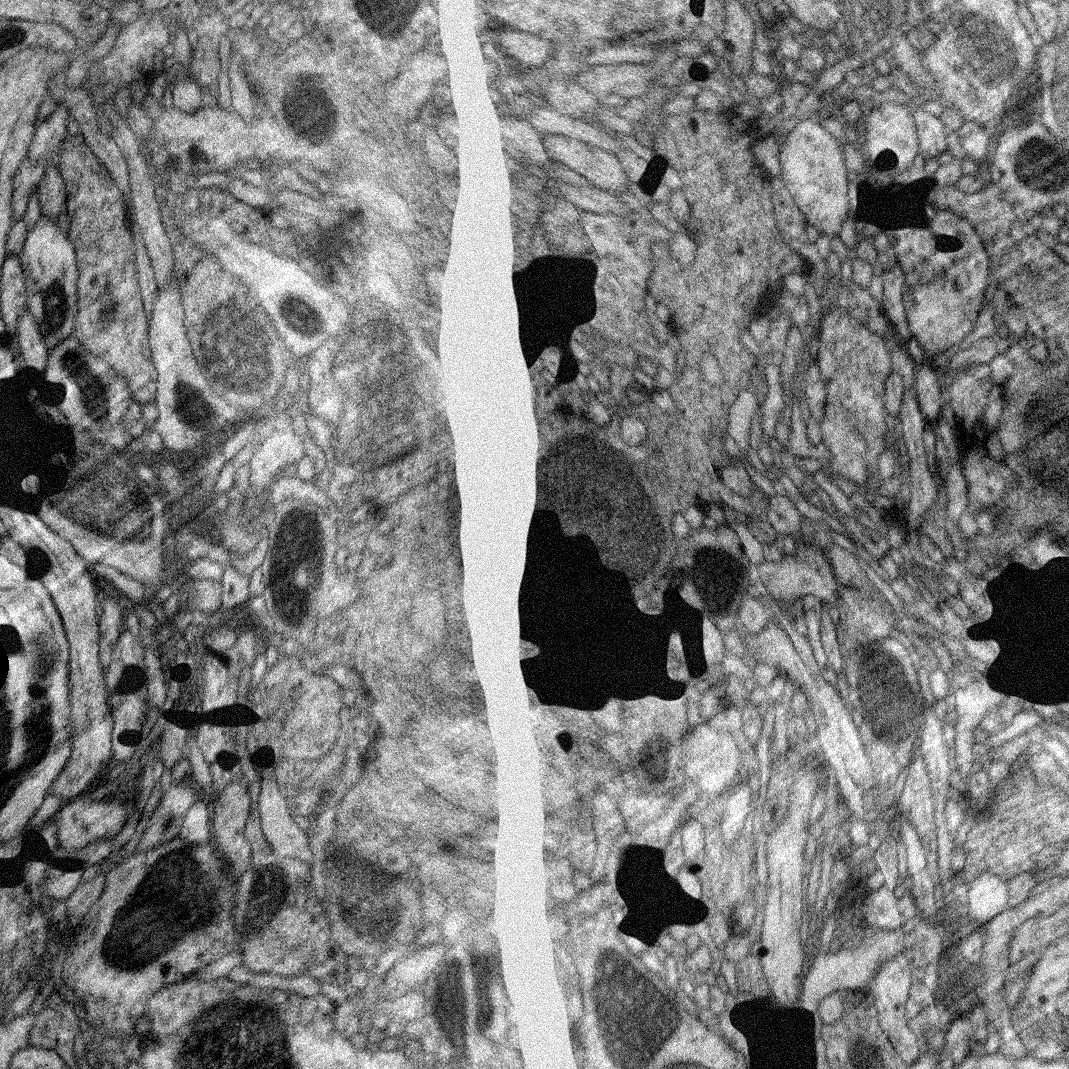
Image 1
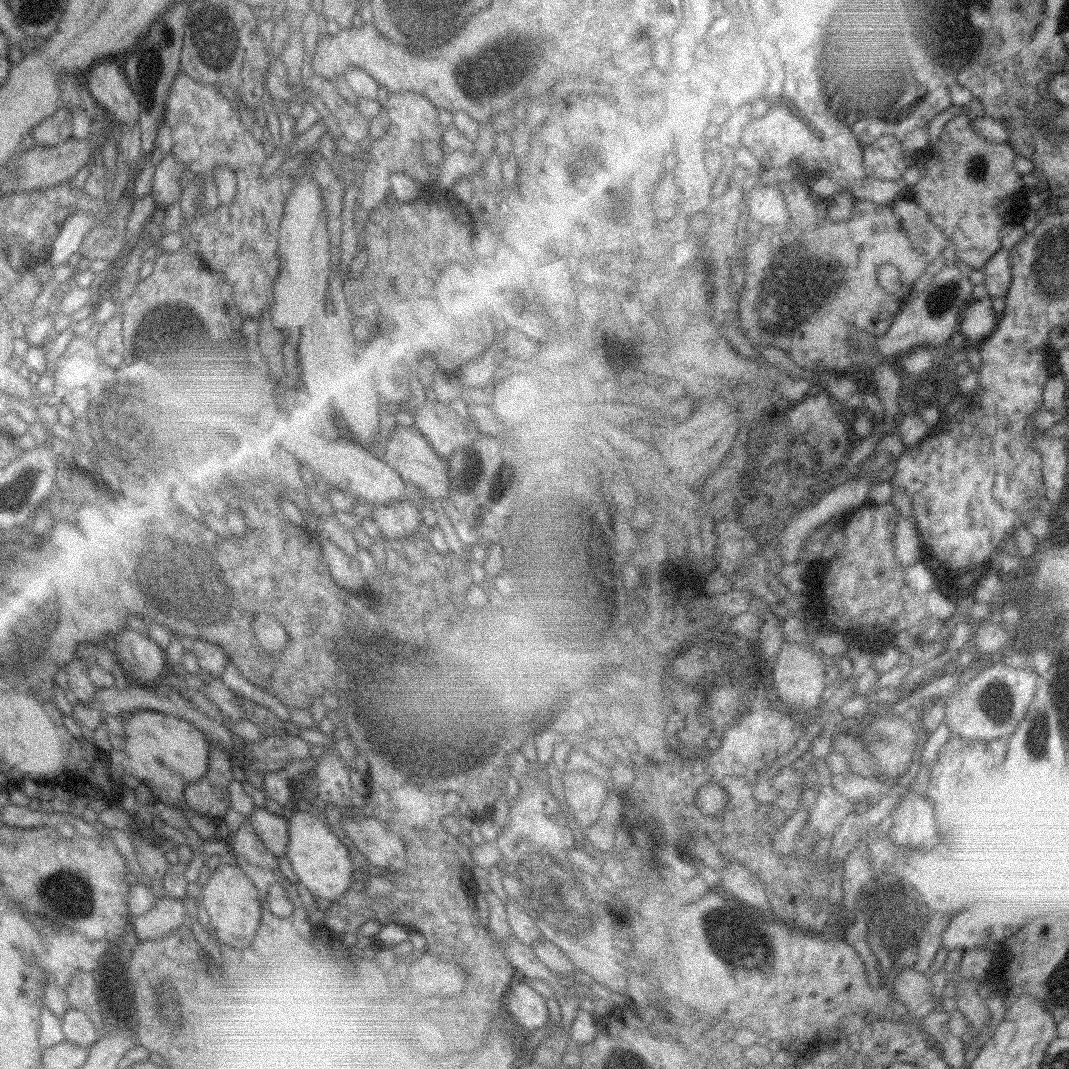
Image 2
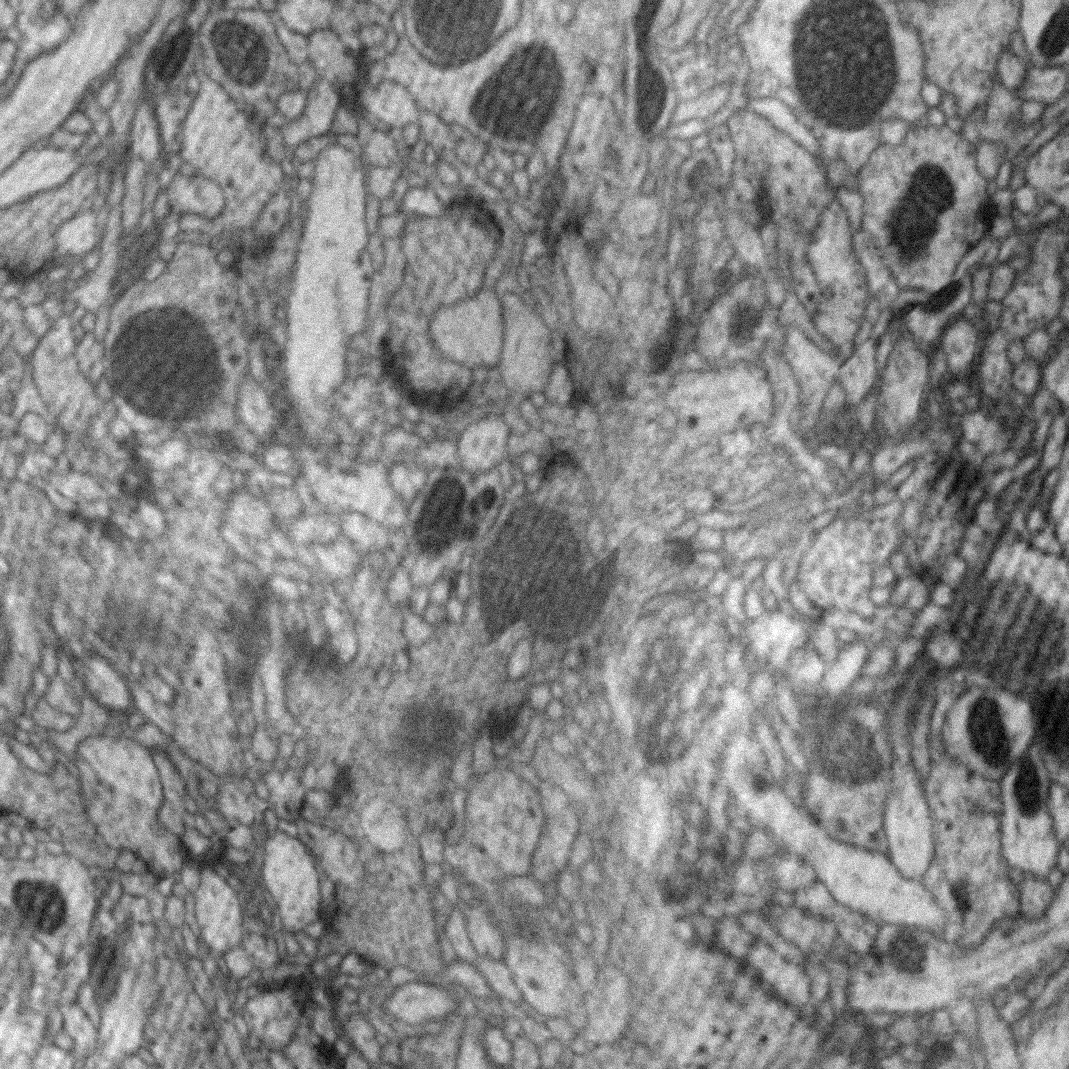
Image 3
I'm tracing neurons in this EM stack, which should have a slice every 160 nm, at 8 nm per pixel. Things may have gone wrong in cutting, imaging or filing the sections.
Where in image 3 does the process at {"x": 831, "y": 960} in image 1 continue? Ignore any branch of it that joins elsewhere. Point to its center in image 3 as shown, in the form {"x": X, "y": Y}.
{"x": 321, "y": 101}

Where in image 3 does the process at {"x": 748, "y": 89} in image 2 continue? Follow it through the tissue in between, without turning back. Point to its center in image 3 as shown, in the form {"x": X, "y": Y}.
{"x": 704, "y": 108}

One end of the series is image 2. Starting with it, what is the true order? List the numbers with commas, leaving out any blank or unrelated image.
2, 3, 1

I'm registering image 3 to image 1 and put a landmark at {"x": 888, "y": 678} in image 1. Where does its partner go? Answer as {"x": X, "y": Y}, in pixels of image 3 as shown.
{"x": 155, "y": 381}

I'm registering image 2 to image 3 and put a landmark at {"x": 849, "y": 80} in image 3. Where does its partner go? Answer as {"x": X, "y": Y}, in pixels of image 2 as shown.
{"x": 860, "y": 84}

